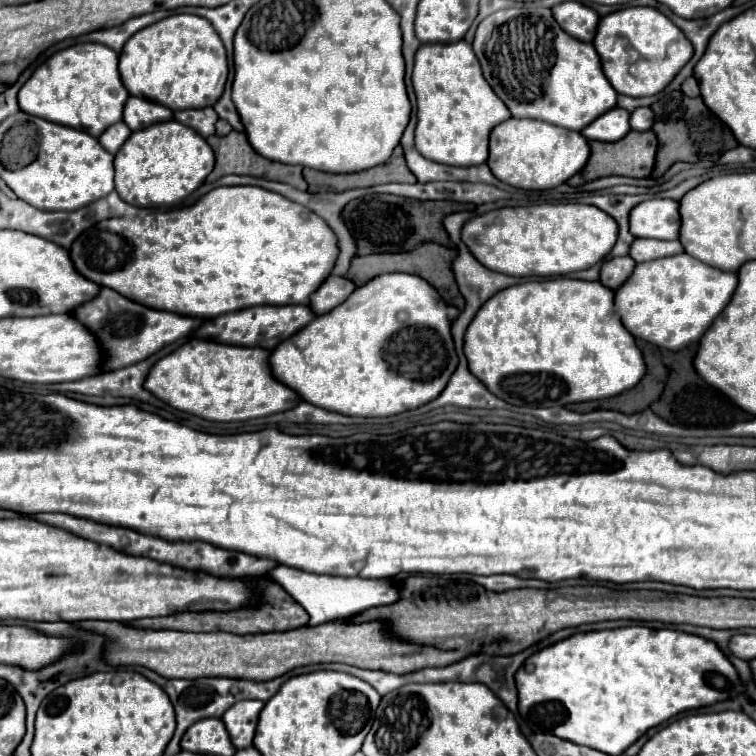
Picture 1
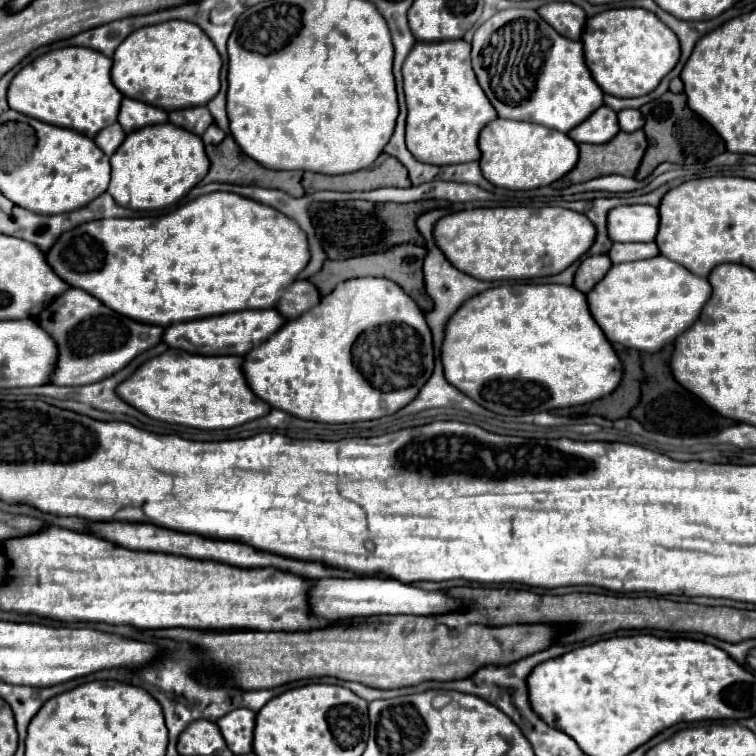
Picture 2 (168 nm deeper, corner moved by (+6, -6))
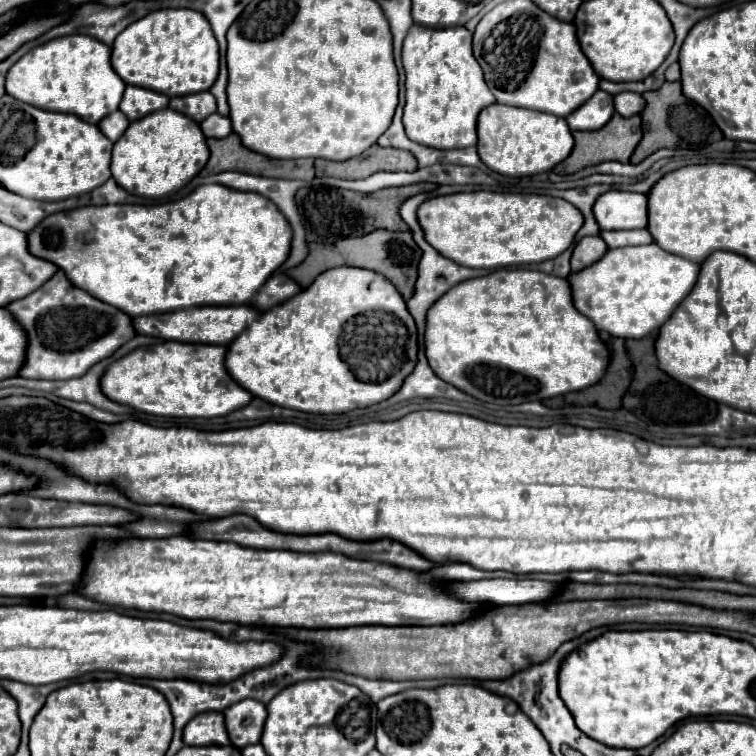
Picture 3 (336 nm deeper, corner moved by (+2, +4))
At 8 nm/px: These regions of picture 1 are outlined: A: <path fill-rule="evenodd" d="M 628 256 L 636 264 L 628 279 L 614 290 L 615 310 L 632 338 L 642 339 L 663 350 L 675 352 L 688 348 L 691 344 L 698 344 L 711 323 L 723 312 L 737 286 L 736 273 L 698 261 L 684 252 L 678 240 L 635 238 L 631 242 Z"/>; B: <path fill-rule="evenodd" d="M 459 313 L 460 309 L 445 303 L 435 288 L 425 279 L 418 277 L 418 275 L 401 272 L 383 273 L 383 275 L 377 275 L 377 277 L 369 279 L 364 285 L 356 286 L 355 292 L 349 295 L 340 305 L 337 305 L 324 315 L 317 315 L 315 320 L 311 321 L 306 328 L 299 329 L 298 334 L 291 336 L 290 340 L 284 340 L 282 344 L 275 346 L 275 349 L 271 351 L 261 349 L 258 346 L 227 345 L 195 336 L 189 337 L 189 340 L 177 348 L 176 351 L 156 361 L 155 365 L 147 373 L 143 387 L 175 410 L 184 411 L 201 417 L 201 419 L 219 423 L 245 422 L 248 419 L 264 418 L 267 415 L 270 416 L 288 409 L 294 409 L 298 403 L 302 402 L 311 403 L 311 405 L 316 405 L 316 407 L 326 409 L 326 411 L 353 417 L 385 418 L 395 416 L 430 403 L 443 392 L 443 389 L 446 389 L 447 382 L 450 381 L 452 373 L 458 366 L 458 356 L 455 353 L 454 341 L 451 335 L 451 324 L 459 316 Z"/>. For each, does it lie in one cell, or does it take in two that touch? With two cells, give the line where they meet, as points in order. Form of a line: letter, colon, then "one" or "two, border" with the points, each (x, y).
A: two, border (683, 252), (653, 260), (644, 260), (636, 264)
B: two, border (270, 351), (270, 372), (275, 378), (292, 389), (302, 401)

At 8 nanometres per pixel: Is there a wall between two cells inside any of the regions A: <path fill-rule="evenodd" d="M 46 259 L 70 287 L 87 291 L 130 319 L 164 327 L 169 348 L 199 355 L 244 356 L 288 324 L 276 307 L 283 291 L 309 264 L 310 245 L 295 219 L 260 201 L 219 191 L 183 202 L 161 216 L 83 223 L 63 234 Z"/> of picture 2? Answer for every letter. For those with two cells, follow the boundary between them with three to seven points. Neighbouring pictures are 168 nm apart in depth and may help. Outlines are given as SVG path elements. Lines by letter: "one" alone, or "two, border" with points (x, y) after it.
A: two, border (275, 308), (228, 311), (223, 314), (214, 314), (191, 321), (176, 322), (165, 328)

